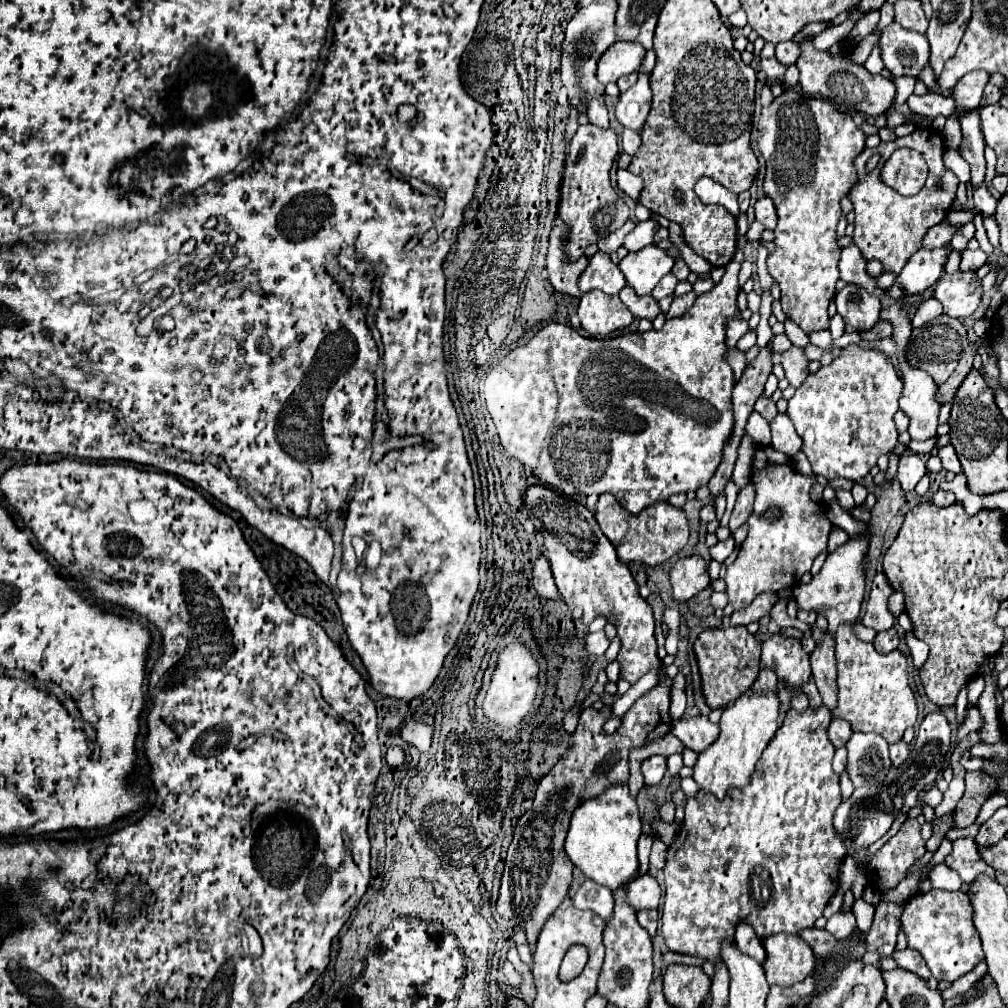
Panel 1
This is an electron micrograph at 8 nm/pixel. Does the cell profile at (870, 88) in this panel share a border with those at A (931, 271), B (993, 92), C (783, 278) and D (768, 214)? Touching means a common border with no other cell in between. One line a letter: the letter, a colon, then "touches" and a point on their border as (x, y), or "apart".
A: apart
B: apart
C: touches (824, 98)
D: apart

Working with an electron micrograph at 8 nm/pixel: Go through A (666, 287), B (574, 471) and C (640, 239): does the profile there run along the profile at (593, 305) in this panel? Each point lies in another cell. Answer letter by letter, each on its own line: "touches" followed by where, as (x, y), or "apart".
A: apart
B: touches (603, 337)
C: apart

